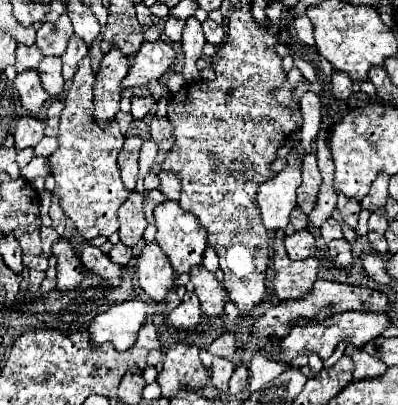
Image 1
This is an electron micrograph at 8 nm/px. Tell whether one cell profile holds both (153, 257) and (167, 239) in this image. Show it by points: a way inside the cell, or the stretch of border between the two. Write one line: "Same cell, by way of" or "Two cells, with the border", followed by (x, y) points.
Two cells, with the border (155, 242), (170, 260), (177, 277)

